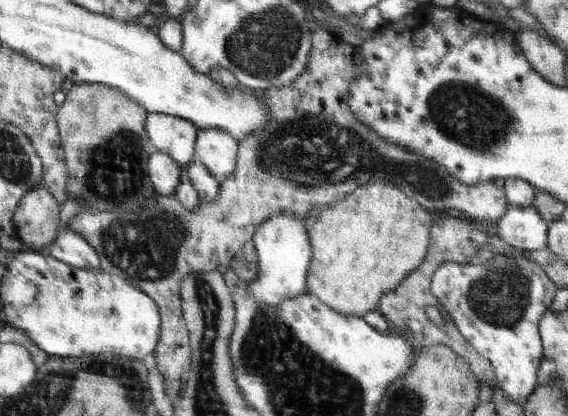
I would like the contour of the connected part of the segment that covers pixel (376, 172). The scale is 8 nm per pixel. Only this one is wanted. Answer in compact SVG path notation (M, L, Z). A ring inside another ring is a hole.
M314 28L306 71L303 71L303 74L290 85L269 87L267 90L255 89L257 98L261 98L261 102L271 108L271 119L265 125L265 129L255 131L247 135L247 139L238 142L235 171L221 182L221 191L215 201L211 203L199 201L197 209L185 209L174 195L165 196L155 193L153 197L149 197L149 201L141 205L137 213L120 212L120 209L113 212L88 209L87 212L81 212L67 222L65 227L81 234L83 239L95 248L101 269L141 288L158 305L159 341L155 352L145 361L148 364L156 364L163 375L163 387L170 399L174 400L178 396L182 379L190 371L192 362L189 332L183 319L179 295L181 280L192 273L208 272L221 264L229 265L241 246L252 239L257 227L267 222L272 216L289 212L296 214L299 220L306 221L312 210L327 209L331 203L339 201L359 185L376 180L393 183L395 187L399 187L399 191L403 191L407 197L415 199L429 211L459 210L479 225L498 221L507 212L510 203L504 188L497 187L493 181L473 185L461 183L439 163L428 159L425 155L413 153L409 149L405 151L401 145L397 147L385 141L375 131L370 131L369 127L359 123L349 109L347 97L349 83L359 77L361 72L359 47L345 43L339 35L330 33L327 28Z

